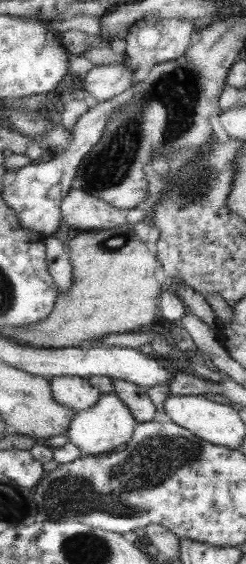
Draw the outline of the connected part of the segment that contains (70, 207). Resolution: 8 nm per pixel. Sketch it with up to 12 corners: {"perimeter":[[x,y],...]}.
{"perimeter":[[71,189],[61,222],[72,230],[109,230],[126,215],[109,202]]}

